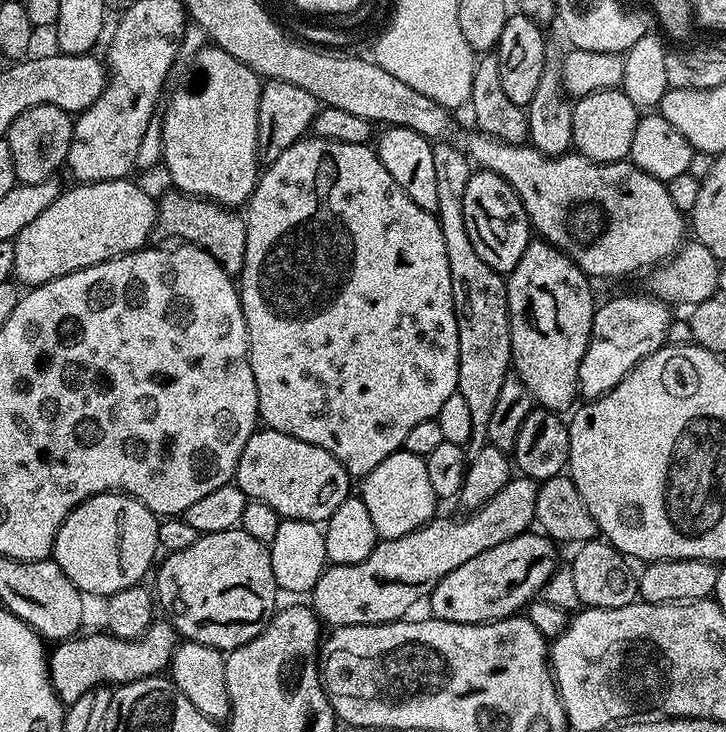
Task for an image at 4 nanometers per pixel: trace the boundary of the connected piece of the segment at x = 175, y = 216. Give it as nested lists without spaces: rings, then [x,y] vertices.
[[[168,190],[164,197],[159,197],[156,206],[156,222],[159,231],[164,231],[168,236],[177,236],[177,241],[185,244],[194,244],[196,247],[206,250],[229,274],[238,274],[244,265],[246,258],[246,220],[239,211],[223,204],[216,204],[212,200],[204,200],[200,196],[186,196],[183,192]]]

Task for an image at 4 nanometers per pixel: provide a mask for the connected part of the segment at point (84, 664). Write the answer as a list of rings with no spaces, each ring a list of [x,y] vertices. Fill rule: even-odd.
[[[164,618],[157,619],[148,627],[146,632],[133,640],[123,640],[117,636],[105,634],[103,631],[100,632],[94,633],[93,636],[77,634],[70,640],[59,641],[53,647],[56,648],[53,652],[51,649],[50,655],[47,657],[48,677],[61,704],[67,706],[78,702],[78,698],[82,698],[82,694],[86,694],[90,689],[103,684],[119,686],[128,683],[130,680],[141,680],[147,676],[161,675],[171,665],[172,655],[176,652],[176,645],[178,643],[176,629]]]

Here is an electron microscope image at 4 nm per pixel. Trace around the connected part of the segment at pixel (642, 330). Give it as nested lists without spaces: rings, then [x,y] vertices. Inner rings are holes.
[[[648,294],[620,296],[601,307],[599,305],[592,315],[592,337],[578,366],[579,395],[584,396],[585,401],[604,396],[614,390],[614,386],[618,386],[618,382],[622,382],[622,378],[626,378],[626,374],[638,366],[638,362],[664,347],[668,339],[668,327],[674,319],[673,313],[668,312],[671,312],[669,305]]]

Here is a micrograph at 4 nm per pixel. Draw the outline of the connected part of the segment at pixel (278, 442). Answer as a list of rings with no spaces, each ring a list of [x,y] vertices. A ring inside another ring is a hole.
[[[266,427],[253,432],[246,446],[242,446],[242,458],[238,458],[234,482],[249,500],[266,502],[266,506],[270,506],[270,510],[274,510],[281,518],[305,520],[317,525],[327,522],[330,514],[334,514],[334,510],[338,510],[338,506],[342,506],[344,499],[350,495],[348,471],[344,469],[342,462],[338,462],[338,458],[334,458],[334,454],[322,450],[322,446],[302,442],[290,434],[282,434]]]

